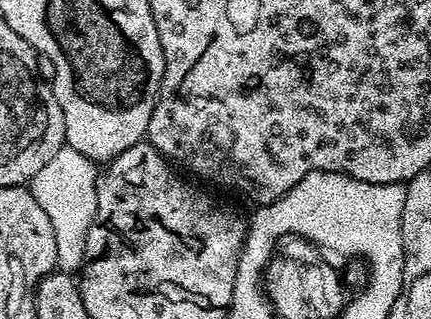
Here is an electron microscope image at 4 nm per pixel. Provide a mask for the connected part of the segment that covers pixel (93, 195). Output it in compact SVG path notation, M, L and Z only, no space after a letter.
M63 147L28 182L27 188L35 203L39 203L39 207L43 207L43 212L47 214L47 219L51 219L51 227L55 230L57 269L62 273L76 274L87 260L87 231L97 210L98 180L98 162L87 159L83 151Z

